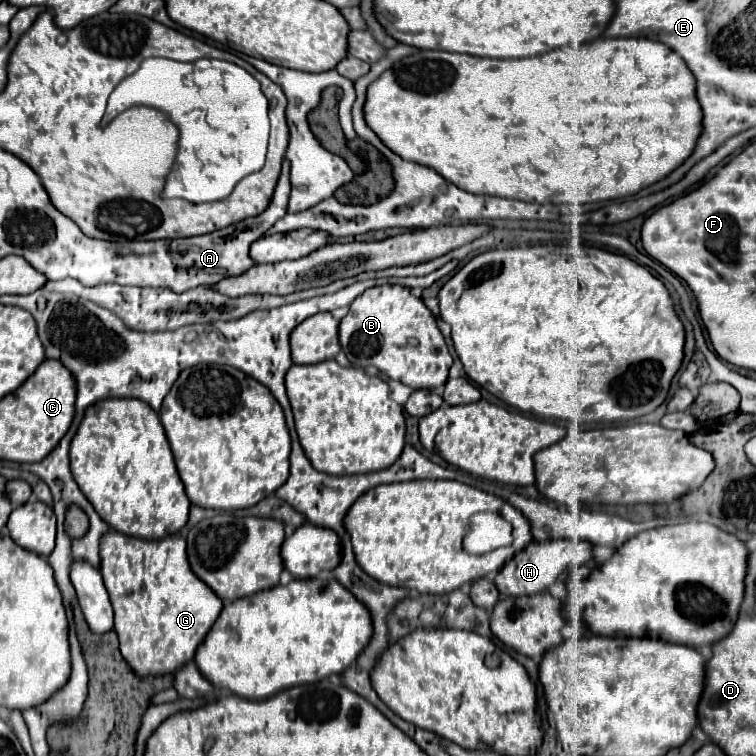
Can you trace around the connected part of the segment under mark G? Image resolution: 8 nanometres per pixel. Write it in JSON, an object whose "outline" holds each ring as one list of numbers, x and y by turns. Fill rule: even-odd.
{"outline":[[109,529,101,537,99,545,103,583,107,587,113,611,115,611,115,631,119,635,119,647,127,663,137,675,163,675,173,673,181,663,193,659,199,643,205,639,207,631,219,617,223,603,221,599,189,569,185,539,181,535,169,535,165,539,133,539,119,531]]}

